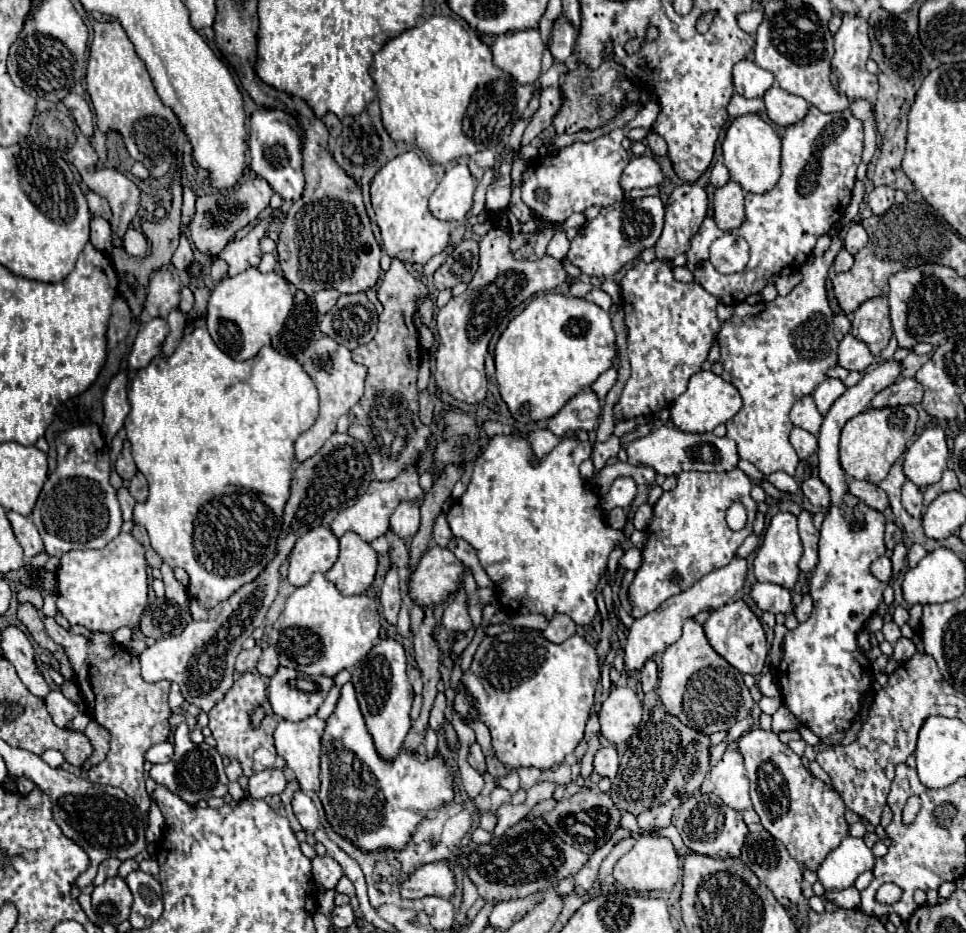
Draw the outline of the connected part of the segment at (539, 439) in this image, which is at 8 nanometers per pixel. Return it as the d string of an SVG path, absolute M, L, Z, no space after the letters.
M535 430L531 436L531 442L533 442L533 452L537 454L537 458L545 458L563 438L571 436L573 432L567 432L565 436L555 436L553 432L549 430Z

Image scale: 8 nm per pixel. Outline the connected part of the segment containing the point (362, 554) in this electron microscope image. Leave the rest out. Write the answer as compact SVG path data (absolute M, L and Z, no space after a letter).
M345 532L339 538L339 558L325 578L345 596L363 594L377 570L377 552L355 532Z

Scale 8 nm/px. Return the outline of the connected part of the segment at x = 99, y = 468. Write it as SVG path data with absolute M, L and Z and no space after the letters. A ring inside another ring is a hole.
M77 426L57 436L57 470L47 478L31 512L45 552L61 558L71 550L105 548L121 532L117 494L109 484L107 444L97 426Z

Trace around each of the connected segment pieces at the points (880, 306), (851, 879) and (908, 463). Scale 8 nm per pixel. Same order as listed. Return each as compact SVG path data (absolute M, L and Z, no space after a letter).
M875 296L863 302L851 320L851 334L867 344L871 354L879 358L881 350L889 344L893 330L889 318L889 302L885 296Z
M847 836L839 848L835 848L821 864L817 876L825 890L845 890L855 884L857 876L865 870L873 870L875 858L865 846L863 838Z
M927 428L905 452L905 476L919 488L935 484L947 470L947 438L943 428Z

